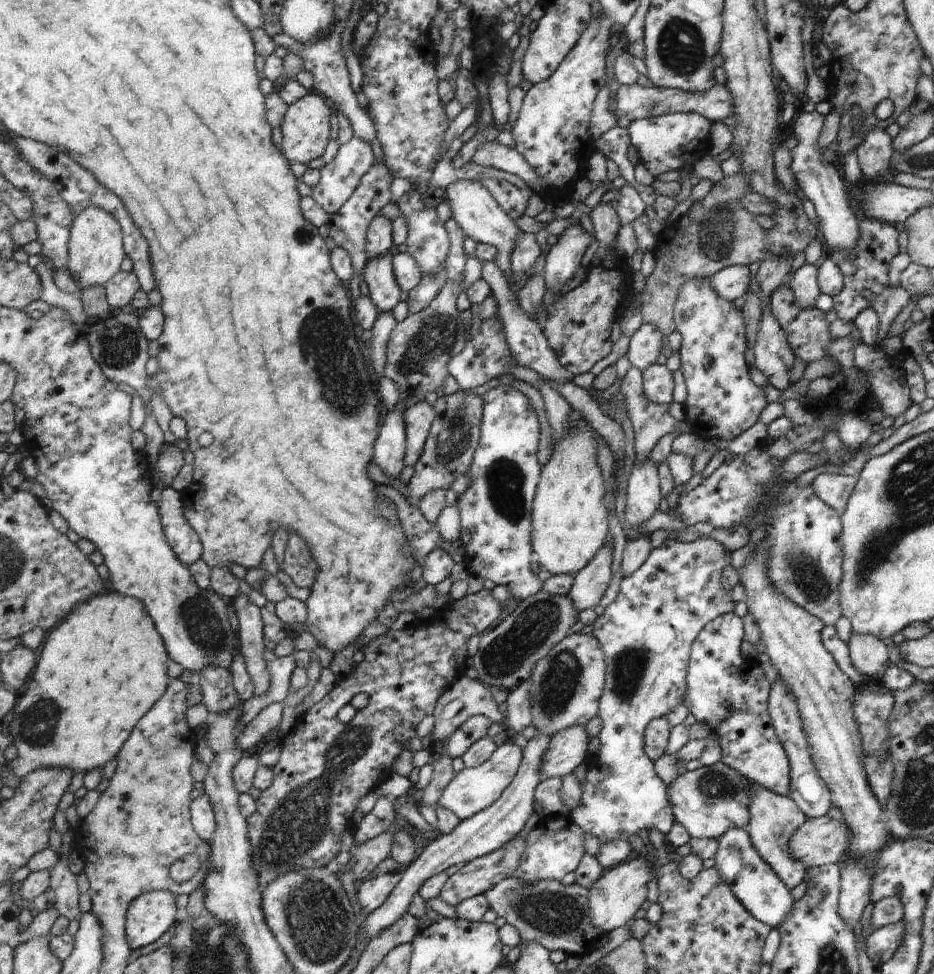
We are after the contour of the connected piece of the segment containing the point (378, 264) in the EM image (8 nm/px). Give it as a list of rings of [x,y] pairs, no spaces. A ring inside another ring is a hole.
[[[391,253],[368,259],[364,280],[380,312],[393,312],[402,301],[404,291],[396,279],[395,256]]]

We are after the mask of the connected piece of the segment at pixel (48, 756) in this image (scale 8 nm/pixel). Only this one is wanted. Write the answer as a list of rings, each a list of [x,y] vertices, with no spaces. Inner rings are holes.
[[[109,589],[102,595],[93,597],[90,601],[76,606],[69,618],[49,633],[48,640],[39,652],[39,666],[36,668],[25,693],[20,694],[19,704],[12,712],[12,716],[7,720],[8,727],[6,726],[3,729],[13,734],[13,744],[19,750],[19,757],[12,762],[12,770],[18,776],[26,779],[30,774],[38,770],[46,770],[49,767],[64,767],[76,773],[86,774],[94,769],[103,770],[108,762],[112,762],[112,760],[120,756],[139,723],[157,706],[157,703],[160,703],[160,700],[168,693],[171,686],[172,679],[168,674],[171,655],[162,634],[158,632],[158,628],[146,603],[138,598]]]

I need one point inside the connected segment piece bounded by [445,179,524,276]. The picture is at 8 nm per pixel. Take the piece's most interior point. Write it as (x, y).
(483, 219)

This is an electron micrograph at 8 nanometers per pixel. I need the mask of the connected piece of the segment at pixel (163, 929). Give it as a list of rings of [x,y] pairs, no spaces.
[[[170,890],[140,896],[127,915],[127,934],[133,949],[158,942],[178,920],[176,894]]]

